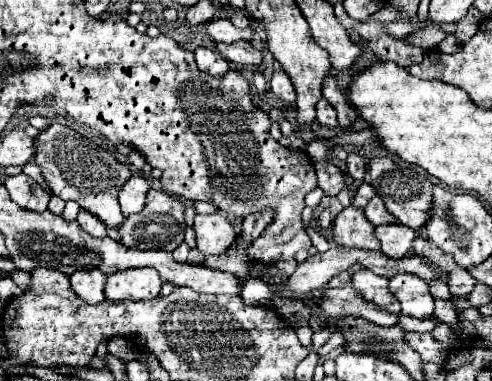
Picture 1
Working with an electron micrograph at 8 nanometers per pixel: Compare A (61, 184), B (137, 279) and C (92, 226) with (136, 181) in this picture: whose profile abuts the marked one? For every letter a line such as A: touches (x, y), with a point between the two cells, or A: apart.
A: touches (118, 198)
B: apart
C: apart

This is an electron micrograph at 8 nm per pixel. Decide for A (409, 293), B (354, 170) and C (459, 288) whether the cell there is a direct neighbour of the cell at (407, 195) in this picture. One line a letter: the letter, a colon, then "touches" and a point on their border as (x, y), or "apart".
A: apart
B: touches (366, 170)
C: apart

